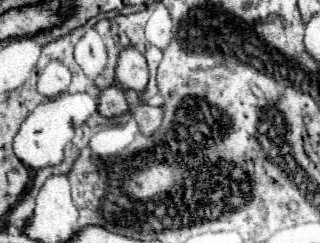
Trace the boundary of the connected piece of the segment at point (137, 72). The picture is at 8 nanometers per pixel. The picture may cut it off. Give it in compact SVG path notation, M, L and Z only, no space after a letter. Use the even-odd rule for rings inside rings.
M133 46L123 48L119 54L119 60L117 60L115 74L117 74L117 80L123 88L131 88L135 92L141 92L149 80L145 56L139 50L135 50Z

